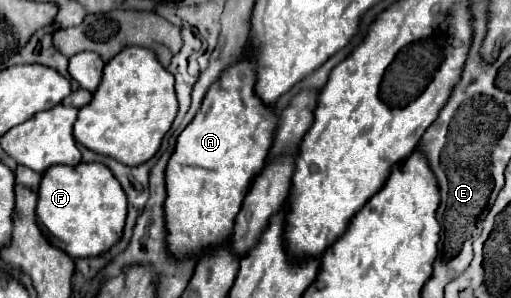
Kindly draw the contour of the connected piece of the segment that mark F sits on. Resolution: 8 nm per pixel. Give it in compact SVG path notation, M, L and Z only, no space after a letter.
M80 162L78 166L50 166L42 174L36 216L40 226L58 240L58 246L72 258L98 256L112 248L122 234L126 220L126 194L108 166Z

